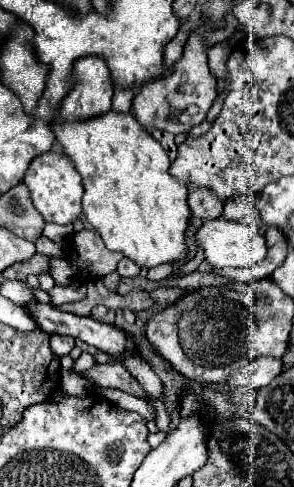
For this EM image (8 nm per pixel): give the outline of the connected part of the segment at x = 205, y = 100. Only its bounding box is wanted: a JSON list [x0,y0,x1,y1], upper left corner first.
[132,26,218,134]

